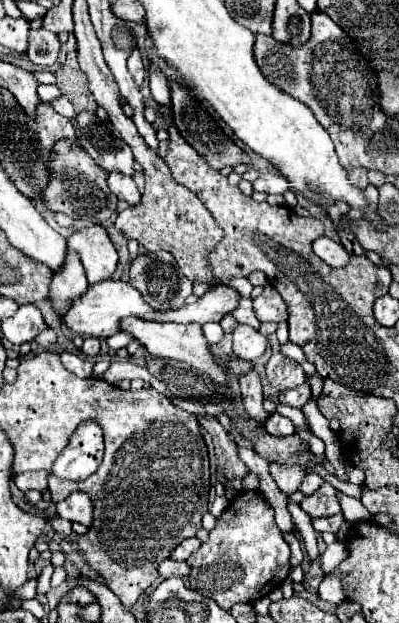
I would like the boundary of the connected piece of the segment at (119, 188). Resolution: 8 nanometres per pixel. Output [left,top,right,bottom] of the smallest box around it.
[109,173,141,205]

